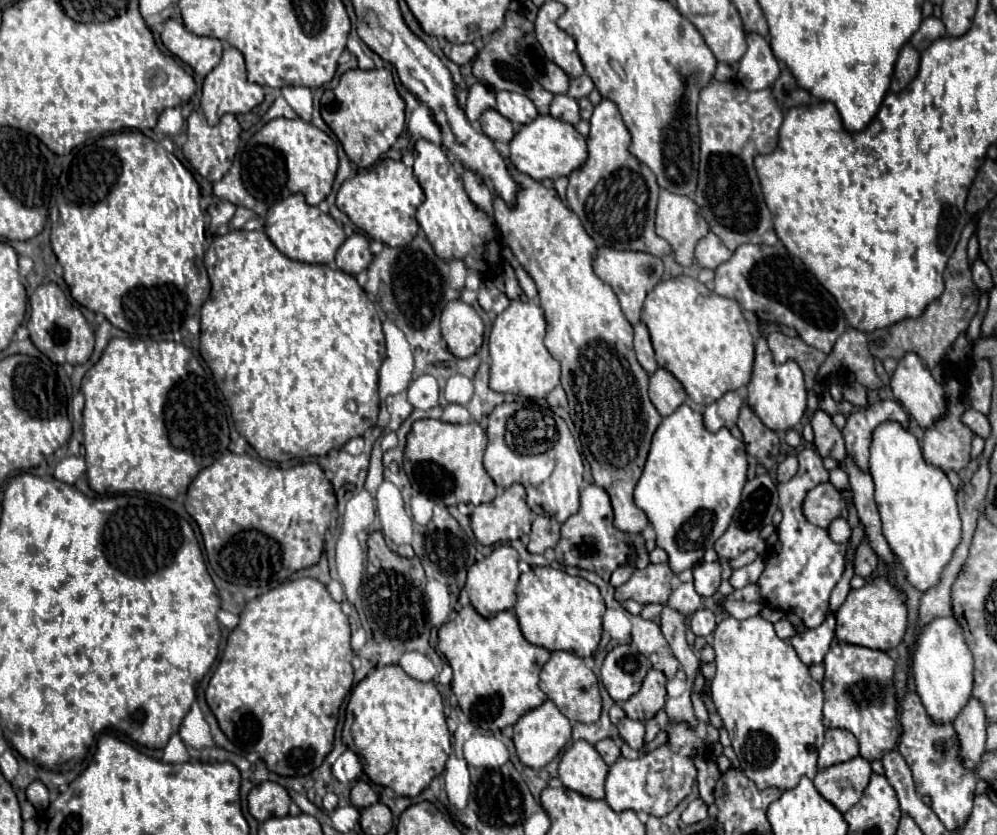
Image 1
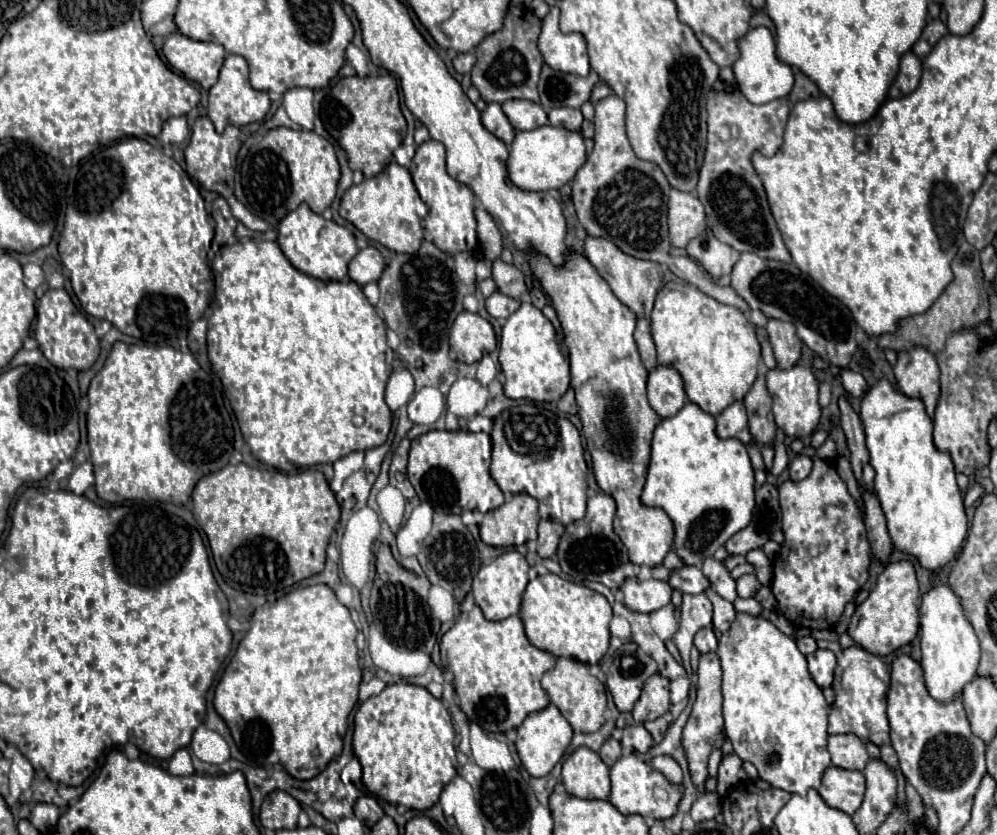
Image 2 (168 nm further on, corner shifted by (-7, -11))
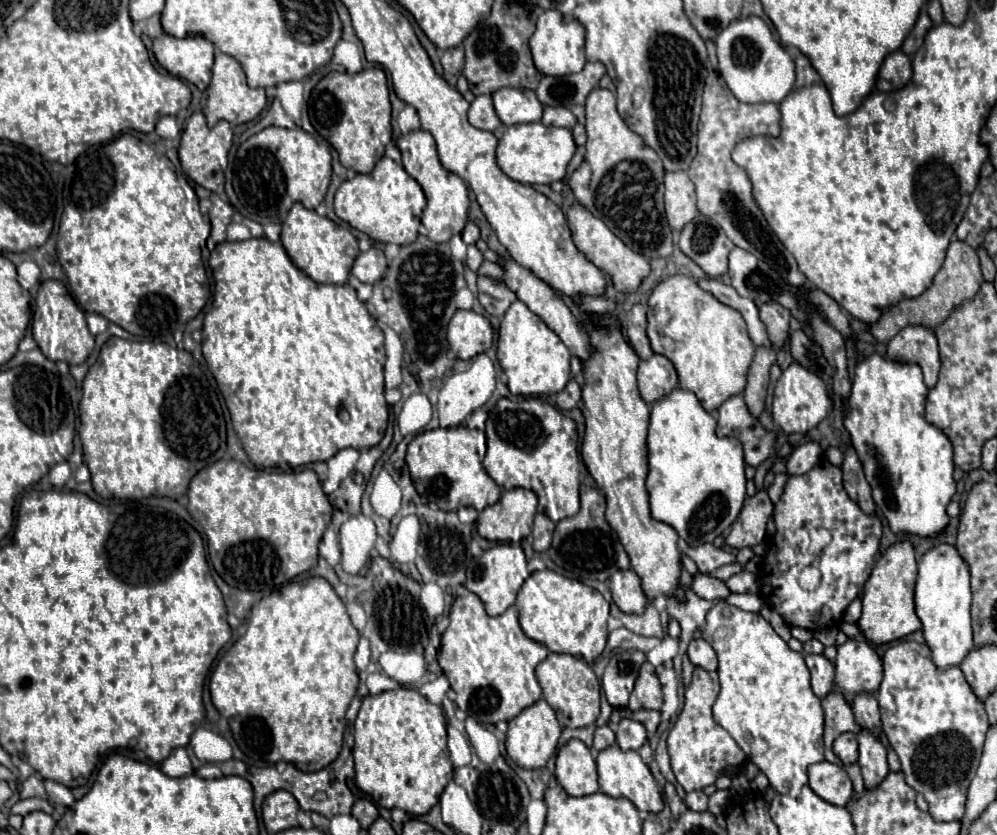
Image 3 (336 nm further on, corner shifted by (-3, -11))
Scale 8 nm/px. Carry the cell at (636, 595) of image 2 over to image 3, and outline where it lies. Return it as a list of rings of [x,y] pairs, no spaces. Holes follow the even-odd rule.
[[[618,570],[610,578],[610,590],[612,600],[622,612],[640,612],[640,608],[644,608],[648,602],[634,570]]]

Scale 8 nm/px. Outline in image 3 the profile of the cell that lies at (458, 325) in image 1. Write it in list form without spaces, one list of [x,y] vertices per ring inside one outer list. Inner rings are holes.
[[[458,310],[448,324],[448,342],[460,360],[486,352],[494,342],[490,320],[474,310]]]

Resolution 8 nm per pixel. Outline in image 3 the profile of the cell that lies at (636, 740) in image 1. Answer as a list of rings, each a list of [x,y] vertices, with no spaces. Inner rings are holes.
[[[622,718],[616,730],[616,742],[622,750],[638,750],[646,742],[646,728],[630,718]]]

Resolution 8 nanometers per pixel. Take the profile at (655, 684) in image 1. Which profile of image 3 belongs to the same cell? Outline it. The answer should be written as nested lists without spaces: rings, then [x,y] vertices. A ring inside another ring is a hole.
[[[644,662],[640,666],[636,686],[630,696],[630,710],[660,710],[662,706],[662,686],[658,682],[658,676],[654,672],[654,666],[650,662]]]

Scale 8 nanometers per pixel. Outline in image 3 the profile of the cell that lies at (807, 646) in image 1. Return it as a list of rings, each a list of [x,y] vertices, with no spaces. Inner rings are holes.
[[[804,654],[804,658],[812,672],[812,690],[818,698],[824,698],[834,690],[834,666],[822,654]]]

